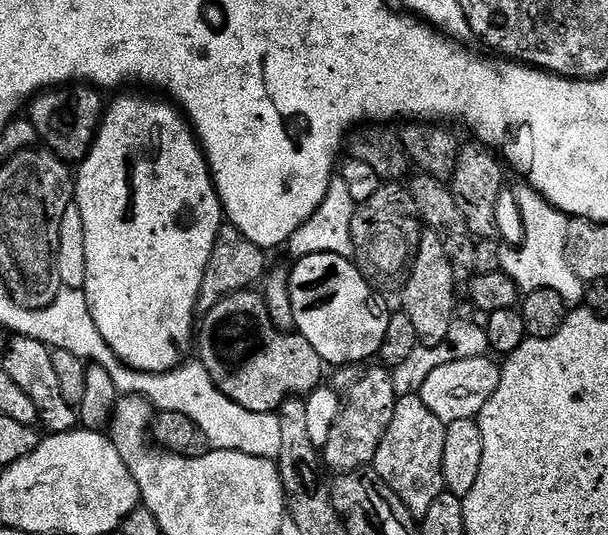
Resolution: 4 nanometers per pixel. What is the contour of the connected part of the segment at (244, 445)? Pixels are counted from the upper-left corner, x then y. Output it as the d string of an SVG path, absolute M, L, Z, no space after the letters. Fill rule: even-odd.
M116 369L111 372L111 379L120 395L138 395L148 399L159 412L186 416L193 422L201 438L203 435L210 443L208 445L211 450L236 451L252 458L267 458L272 451L275 452L276 445L275 442L272 443L273 418L269 414L254 414L228 403L205 371L200 375L180 375L175 369L154 375L136 371L130 375L121 375Z

